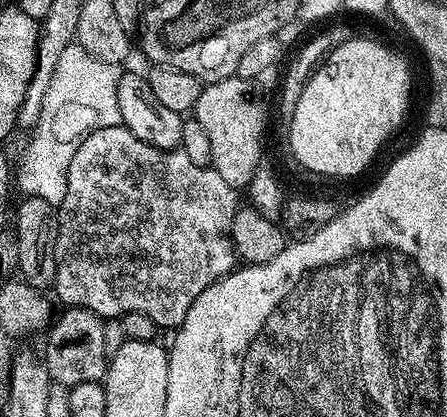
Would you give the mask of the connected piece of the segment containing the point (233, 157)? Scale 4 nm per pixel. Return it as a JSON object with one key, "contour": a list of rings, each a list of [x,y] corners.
{"contour":[[[238,75],[204,84],[193,110],[193,119],[201,123],[201,127],[205,127],[205,135],[209,135],[210,168],[215,169],[232,190],[246,190],[253,171],[261,165],[263,101],[251,85],[254,84],[248,78]]]}

